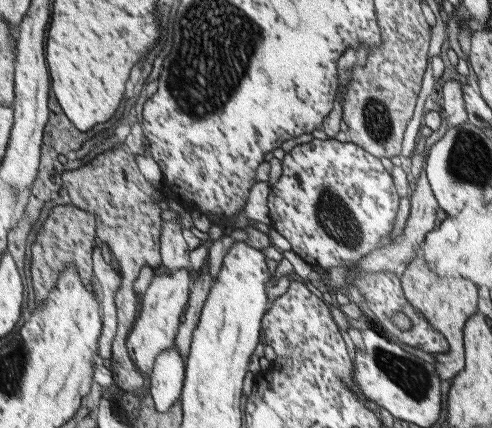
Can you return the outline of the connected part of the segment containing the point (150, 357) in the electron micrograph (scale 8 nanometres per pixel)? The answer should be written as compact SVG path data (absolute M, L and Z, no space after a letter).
M158 269L152 287L142 293L142 307L138 322L130 334L130 352L138 367L151 376L164 350L176 346L179 331L186 316L193 292L193 276L190 269Z

